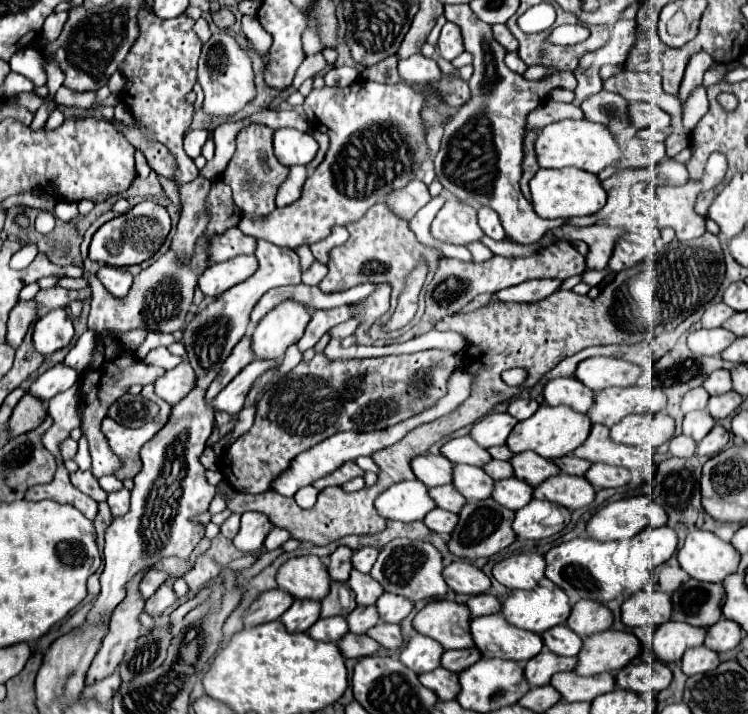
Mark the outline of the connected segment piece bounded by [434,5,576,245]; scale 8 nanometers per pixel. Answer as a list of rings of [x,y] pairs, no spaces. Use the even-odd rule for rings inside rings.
[[[444,5],[444,17],[462,29],[464,49],[474,57],[474,75],[470,77],[472,99],[462,105],[462,109],[444,125],[444,137],[440,151],[436,155],[436,175],[444,189],[460,197],[472,207],[488,205],[492,207],[504,225],[506,235],[516,243],[536,243],[548,231],[566,225],[568,219],[542,219],[534,213],[532,205],[522,197],[518,181],[522,175],[522,137],[526,115],[544,103],[552,89],[562,87],[574,91],[576,79],[570,71],[554,73],[546,79],[528,81],[522,75],[510,73],[504,65],[506,51],[500,47],[490,47],[482,43],[496,43],[492,37],[492,27],[474,17],[468,5]]]

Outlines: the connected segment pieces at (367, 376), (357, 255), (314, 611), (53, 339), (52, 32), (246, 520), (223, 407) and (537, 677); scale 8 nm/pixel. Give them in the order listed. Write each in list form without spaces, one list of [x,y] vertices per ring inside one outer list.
[[[428,349],[412,355],[388,355],[374,359],[336,359],[330,361],[324,353],[316,353],[310,363],[302,361],[288,375],[282,375],[270,389],[266,389],[256,403],[256,421],[252,429],[236,439],[224,455],[222,473],[230,485],[242,493],[264,493],[270,483],[290,467],[292,459],[314,447],[316,443],[340,431],[380,431],[422,409],[428,409],[442,393],[446,393],[446,377],[454,371],[454,357],[446,351]]]
[[[386,203],[372,205],[358,221],[352,221],[346,225],[350,239],[334,247],[330,251],[328,261],[328,275],[320,281],[320,289],[324,293],[336,293],[350,289],[360,283],[394,283],[404,281],[412,269],[416,269],[418,263],[426,261],[430,265],[430,271],[436,267],[438,255],[416,241],[416,235],[410,231],[408,223],[400,217],[396,217],[392,211],[388,211]]]
[[[296,599],[288,611],[282,613],[280,621],[288,631],[306,631],[320,617],[318,603],[310,599]]]
[[[52,309],[34,325],[34,347],[44,357],[66,347],[74,337],[72,319],[64,309]]]
[[[58,11],[58,13],[52,13],[46,21],[44,21],[44,29],[42,29],[42,35],[48,39],[48,41],[54,41],[60,31],[62,31],[62,25],[66,23],[68,19],[68,13],[66,11]]]
[[[248,511],[242,515],[242,523],[240,523],[240,531],[236,533],[234,547],[238,551],[244,553],[254,553],[264,545],[264,539],[268,535],[268,531],[272,529],[272,523],[256,511]]]
[[[252,361],[250,365],[246,365],[246,369],[242,369],[242,373],[238,373],[212,401],[216,411],[224,411],[230,415],[236,415],[238,411],[242,411],[244,407],[244,399],[252,387],[252,383],[270,367],[274,367],[276,361]]]
[[[540,651],[536,657],[532,657],[524,665],[524,675],[526,681],[536,687],[536,685],[548,685],[550,677],[560,671],[572,671],[576,665],[576,657],[560,657],[550,651]]]

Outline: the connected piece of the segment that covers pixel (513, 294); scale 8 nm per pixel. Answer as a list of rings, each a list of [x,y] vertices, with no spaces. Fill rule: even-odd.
[[[535,279],[498,291],[494,295],[496,301],[502,303],[536,303],[544,297],[548,297],[550,293],[554,293],[561,286],[562,280],[559,279]]]

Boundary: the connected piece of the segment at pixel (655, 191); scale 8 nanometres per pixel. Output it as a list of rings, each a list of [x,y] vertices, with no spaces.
[[[712,153],[712,155],[708,157],[708,163],[706,163],[706,169],[704,169],[702,179],[688,179],[688,183],[676,185],[676,187],[672,187],[672,185],[636,183],[636,185],[632,185],[632,189],[630,189],[630,197],[632,197],[630,207],[628,207],[624,213],[612,213],[612,215],[606,219],[606,225],[630,229],[630,227],[638,227],[638,225],[642,223],[642,219],[644,219],[648,225],[654,225],[654,227],[658,227],[658,229],[672,227],[678,241],[698,239],[698,237],[706,231],[706,227],[704,227],[706,219],[700,217],[700,215],[694,211],[696,195],[698,195],[700,191],[706,191],[706,189],[716,187],[716,185],[724,179],[726,167],[728,167],[726,157],[722,157],[722,153]]]

